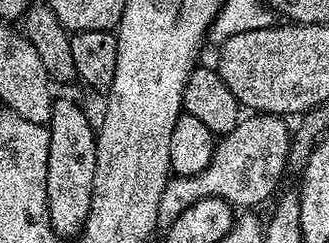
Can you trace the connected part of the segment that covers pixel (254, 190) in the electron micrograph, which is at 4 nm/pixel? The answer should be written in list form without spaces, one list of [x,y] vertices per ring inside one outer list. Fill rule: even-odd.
[[[273,113],[244,116],[232,133],[218,138],[213,159],[205,171],[188,177],[172,176],[161,195],[159,225],[171,225],[185,207],[206,197],[222,197],[233,207],[259,207],[255,205],[262,201],[270,202],[280,188],[278,185],[283,173],[288,172],[287,156],[293,133],[283,121],[286,120],[282,116]]]

